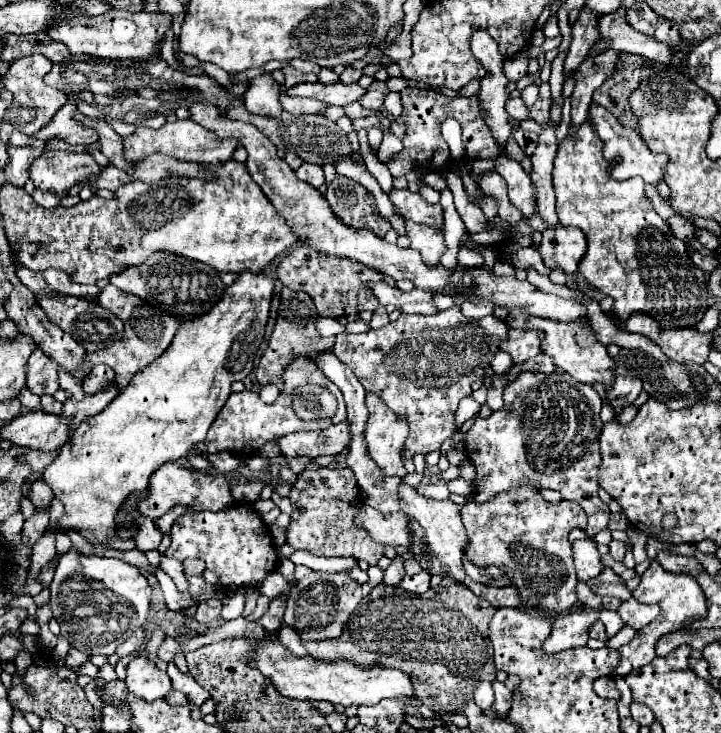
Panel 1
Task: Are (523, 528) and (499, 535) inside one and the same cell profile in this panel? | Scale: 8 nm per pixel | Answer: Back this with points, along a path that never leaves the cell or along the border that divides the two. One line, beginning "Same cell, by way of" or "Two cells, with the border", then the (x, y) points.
Same cell, by way of (510, 532)

